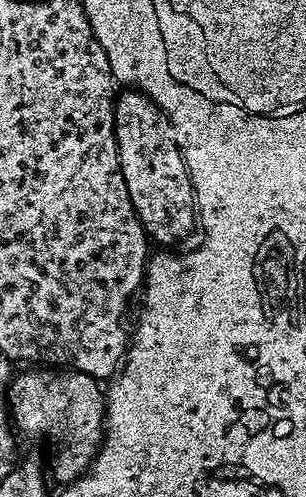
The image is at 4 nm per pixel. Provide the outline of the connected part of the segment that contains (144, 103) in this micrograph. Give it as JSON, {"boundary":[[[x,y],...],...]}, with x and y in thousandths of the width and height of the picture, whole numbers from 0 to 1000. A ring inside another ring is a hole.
{"boundary":[[[415,179],[376,203],[376,282],[395,348],[471,465],[503,487],[510,481],[523,489],[523,499],[569,499],[569,489],[592,487],[644,457],[637,382],[585,304],[572,254],[484,191]]]}

